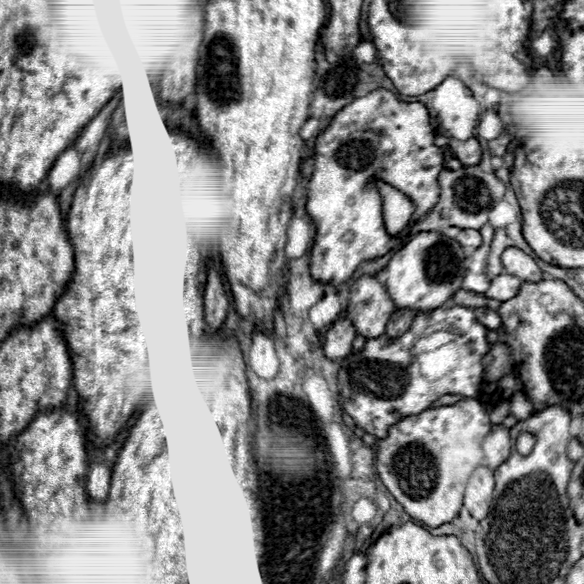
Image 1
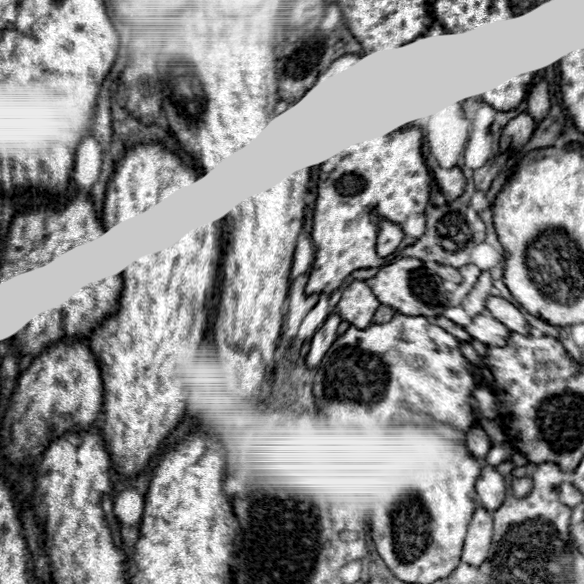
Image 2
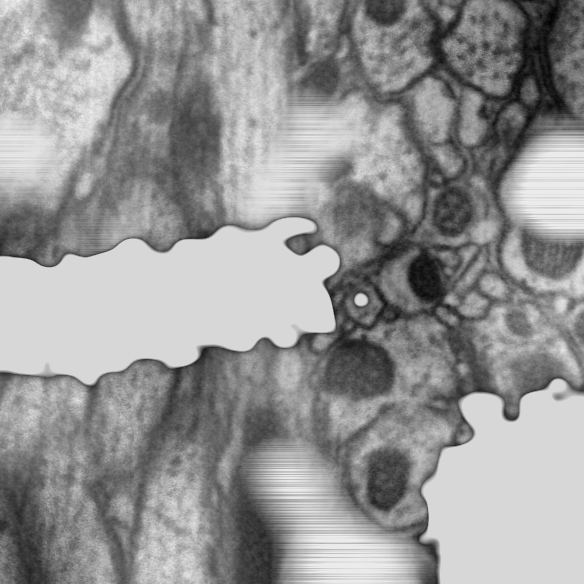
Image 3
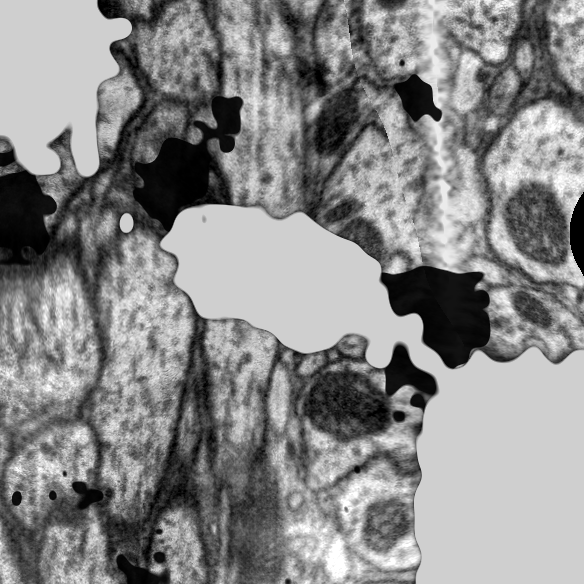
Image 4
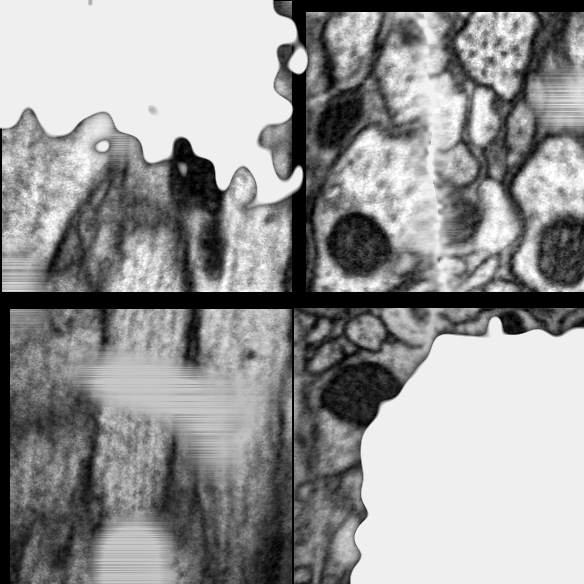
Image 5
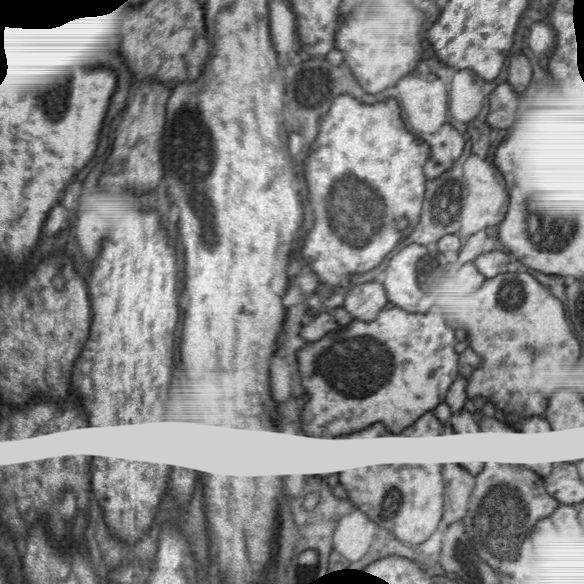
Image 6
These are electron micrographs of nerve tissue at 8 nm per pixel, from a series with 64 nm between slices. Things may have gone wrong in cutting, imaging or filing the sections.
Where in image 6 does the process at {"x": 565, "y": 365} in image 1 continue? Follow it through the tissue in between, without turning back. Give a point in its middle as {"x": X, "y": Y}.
{"x": 528, "y": 349}

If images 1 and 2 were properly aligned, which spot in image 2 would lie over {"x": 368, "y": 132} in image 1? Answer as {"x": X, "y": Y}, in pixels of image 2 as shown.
{"x": 365, "y": 160}

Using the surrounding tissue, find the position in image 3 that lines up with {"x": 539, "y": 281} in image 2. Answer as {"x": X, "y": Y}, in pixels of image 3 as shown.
{"x": 532, "y": 251}

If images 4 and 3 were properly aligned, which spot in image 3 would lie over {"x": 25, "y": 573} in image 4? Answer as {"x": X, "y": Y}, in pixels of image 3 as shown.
{"x": 6, "y": 534}

